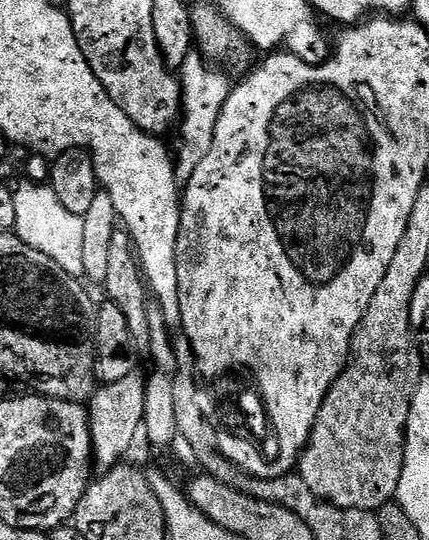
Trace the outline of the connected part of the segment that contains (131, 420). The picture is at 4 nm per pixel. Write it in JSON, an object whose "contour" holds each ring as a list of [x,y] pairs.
{"contour":[[[136,372],[122,380],[100,385],[89,403],[91,422],[91,452],[93,462],[100,471],[106,472],[120,465],[131,450],[135,437],[140,437],[145,412],[146,377]]]}

